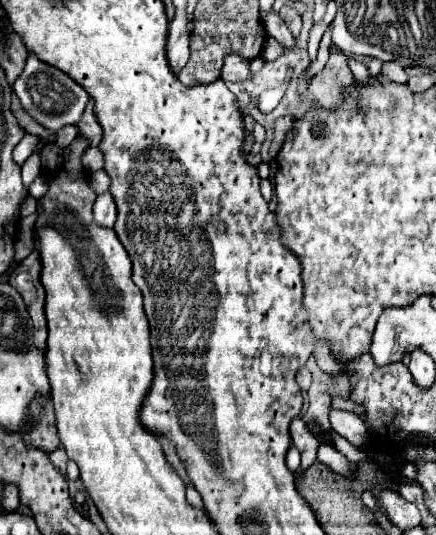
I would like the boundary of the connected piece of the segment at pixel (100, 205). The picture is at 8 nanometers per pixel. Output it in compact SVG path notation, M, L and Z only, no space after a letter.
M109 192L97 196L95 206L93 206L93 218L95 218L95 222L99 226L113 228L115 218L117 218L117 208L115 208L115 202L113 202L113 198L111 198Z

